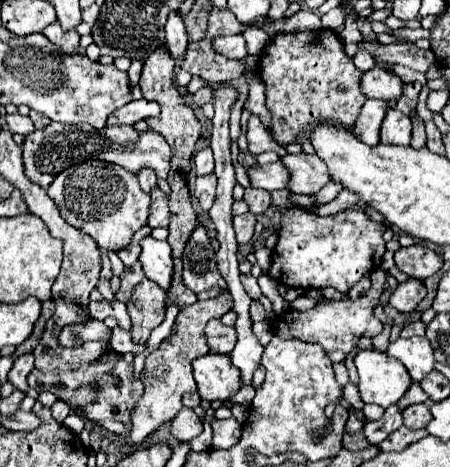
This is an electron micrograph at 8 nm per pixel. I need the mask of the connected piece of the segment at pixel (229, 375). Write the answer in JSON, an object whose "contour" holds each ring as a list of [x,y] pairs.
{"contour":[[[205,354],[193,362],[193,374],[201,400],[223,402],[233,398],[241,388],[241,372],[229,356]]]}

